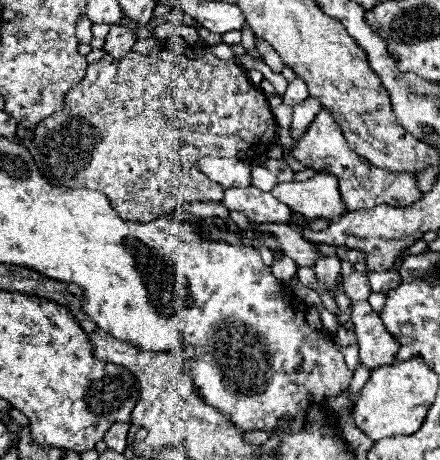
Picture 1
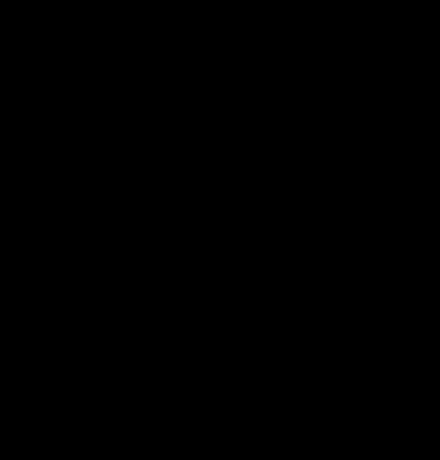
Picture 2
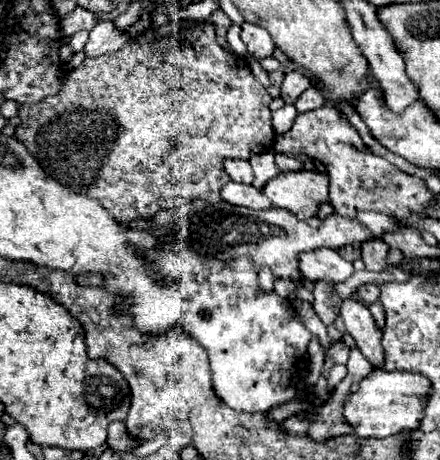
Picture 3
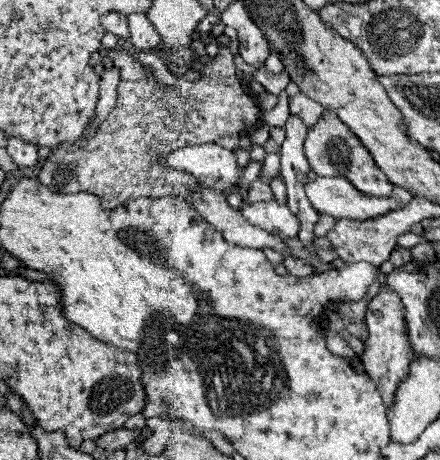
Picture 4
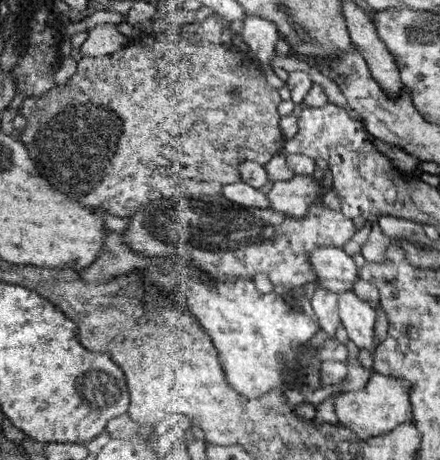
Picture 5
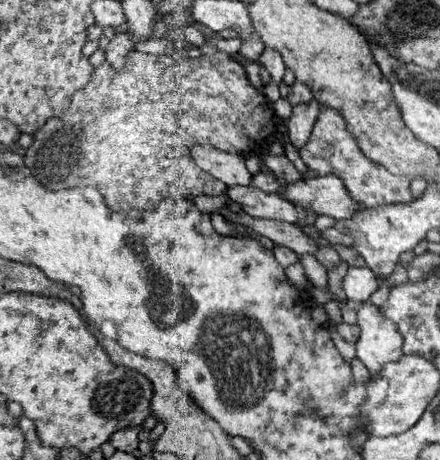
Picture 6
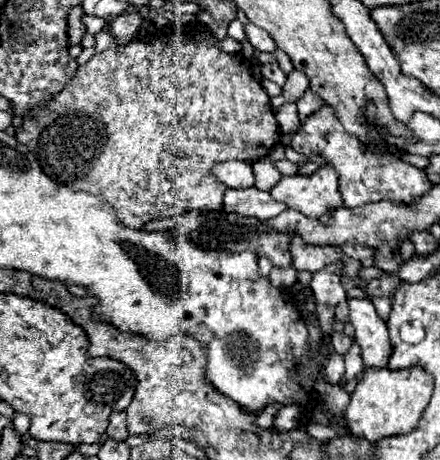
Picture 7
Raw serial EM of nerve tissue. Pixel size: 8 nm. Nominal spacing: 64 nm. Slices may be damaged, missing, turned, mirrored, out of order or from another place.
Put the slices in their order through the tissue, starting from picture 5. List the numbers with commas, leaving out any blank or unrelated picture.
5, 3, 7, 1, 6, 4

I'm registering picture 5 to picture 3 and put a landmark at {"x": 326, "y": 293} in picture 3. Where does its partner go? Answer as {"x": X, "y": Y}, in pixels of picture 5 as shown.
{"x": 326, "y": 289}

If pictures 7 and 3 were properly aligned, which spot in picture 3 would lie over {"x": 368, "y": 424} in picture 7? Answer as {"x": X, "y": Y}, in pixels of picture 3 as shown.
{"x": 374, "y": 424}

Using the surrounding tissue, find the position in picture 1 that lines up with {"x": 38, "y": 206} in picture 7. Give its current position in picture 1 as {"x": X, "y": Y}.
{"x": 39, "y": 208}

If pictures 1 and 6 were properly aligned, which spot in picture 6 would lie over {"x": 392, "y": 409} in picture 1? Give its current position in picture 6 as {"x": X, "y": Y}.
{"x": 390, "y": 404}

